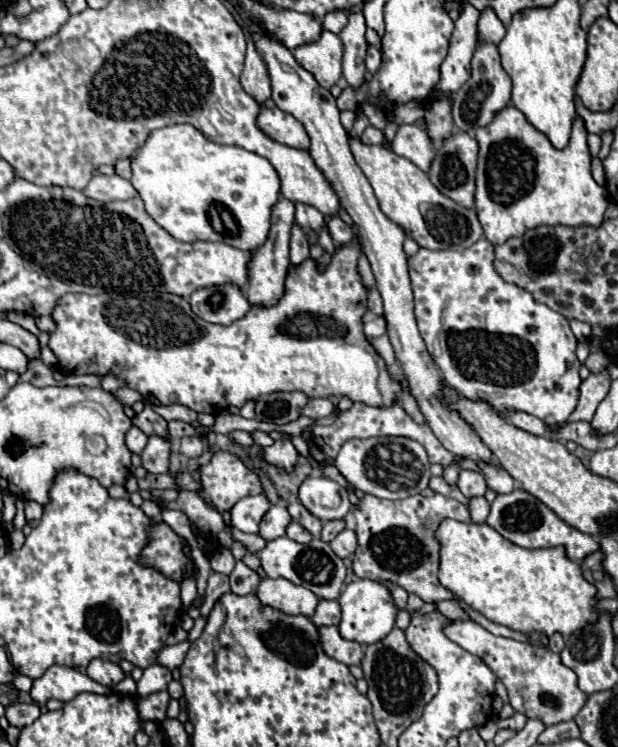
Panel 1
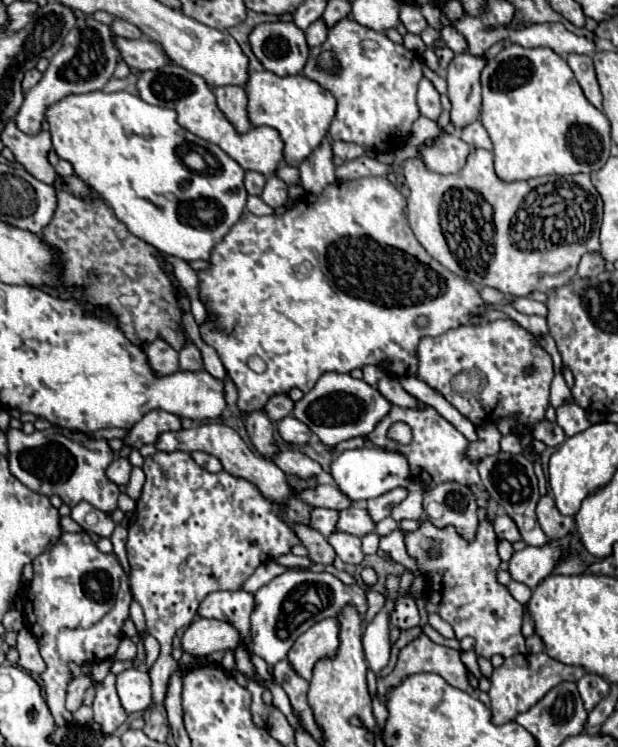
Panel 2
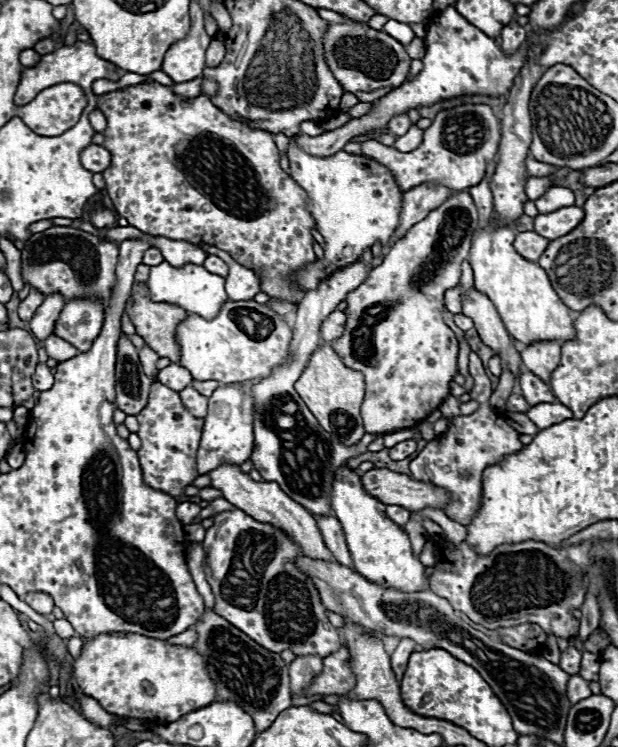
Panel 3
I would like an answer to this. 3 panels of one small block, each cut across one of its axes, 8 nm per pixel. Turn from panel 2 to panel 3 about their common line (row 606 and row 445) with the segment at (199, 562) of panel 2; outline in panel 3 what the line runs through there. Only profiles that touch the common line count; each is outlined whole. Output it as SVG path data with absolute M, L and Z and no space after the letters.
M160 382L152 384L148 406L136 416L140 422L138 436L142 448L138 450L144 480L148 486L162 490L174 498L184 496L184 488L194 482L196 474L196 448L202 436L202 418L192 416L180 402L180 396Z

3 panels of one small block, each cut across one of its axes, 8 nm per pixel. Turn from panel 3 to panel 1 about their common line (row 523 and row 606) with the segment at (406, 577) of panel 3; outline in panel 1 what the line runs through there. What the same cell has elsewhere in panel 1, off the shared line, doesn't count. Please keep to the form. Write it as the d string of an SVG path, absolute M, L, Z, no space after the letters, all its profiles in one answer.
M354 580L346 586L346 590L338 598L342 608L342 620L340 620L340 636L346 640L354 640L362 646L370 646L378 640L382 640L392 628L396 620L396 606L392 602L390 592L384 584L374 580Z

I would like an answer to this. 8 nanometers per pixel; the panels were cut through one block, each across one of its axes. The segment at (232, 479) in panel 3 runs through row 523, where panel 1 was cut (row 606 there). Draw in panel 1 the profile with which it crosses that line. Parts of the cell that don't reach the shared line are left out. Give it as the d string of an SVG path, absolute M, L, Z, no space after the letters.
M262 578L254 594L258 596L262 606L270 606L284 614L302 614L308 618L312 616L318 604L316 596L312 596L308 588L288 584L288 580L284 578L274 578L274 580Z

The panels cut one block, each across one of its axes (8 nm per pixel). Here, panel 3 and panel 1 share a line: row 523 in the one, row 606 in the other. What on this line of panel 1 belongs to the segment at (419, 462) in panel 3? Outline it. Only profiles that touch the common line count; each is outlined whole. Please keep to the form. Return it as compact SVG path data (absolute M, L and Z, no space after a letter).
M420 494L416 496L410 496L410 498L404 498L404 500L380 500L376 496L364 496L360 500L360 508L354 510L354 516L356 516L356 536L358 536L358 548L354 552L354 574L358 578L366 578L366 580L376 580L376 582L392 582L392 584L398 584L402 586L406 592L412 592L412 594L418 594L424 602L438 602L438 600L458 600L460 608L474 620L478 622L482 628L486 628L488 632L496 634L496 636L504 636L504 638L512 638L512 640L518 640L518 642L528 642L528 636L524 636L522 632L514 632L506 626L500 626L500 624L494 624L490 622L488 618L484 618L480 612L476 612L474 608L470 608L468 604L464 604L460 598L456 598L448 588L444 588L440 582L438 582L438 568L440 568L440 542L436 540L436 530L440 526L440 522L444 518L452 518L452 520L458 520L458 522L472 522L470 518L470 510L460 504L458 500L454 498L448 498L448 496L442 496L442 494L434 494L430 498L424 498Z

